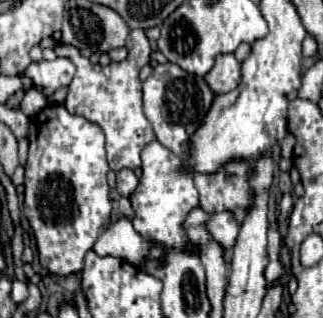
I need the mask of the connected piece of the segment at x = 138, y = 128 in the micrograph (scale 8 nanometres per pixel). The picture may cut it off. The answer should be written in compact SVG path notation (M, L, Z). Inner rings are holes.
M133 29L127 37L127 59L121 63L109 63L107 67L103 65L93 65L89 59L81 55L81 51L69 43L57 43L55 53L59 57L67 57L73 61L77 67L77 73L69 85L67 97L65 97L65 109L71 115L85 117L87 121L99 125L105 133L105 149L107 149L107 161L113 171L119 169L135 169L141 165L141 151L143 147L155 139L153 127L147 121L143 107L141 107L141 81L139 81L139 69L149 63L149 39L145 37L143 29Z

